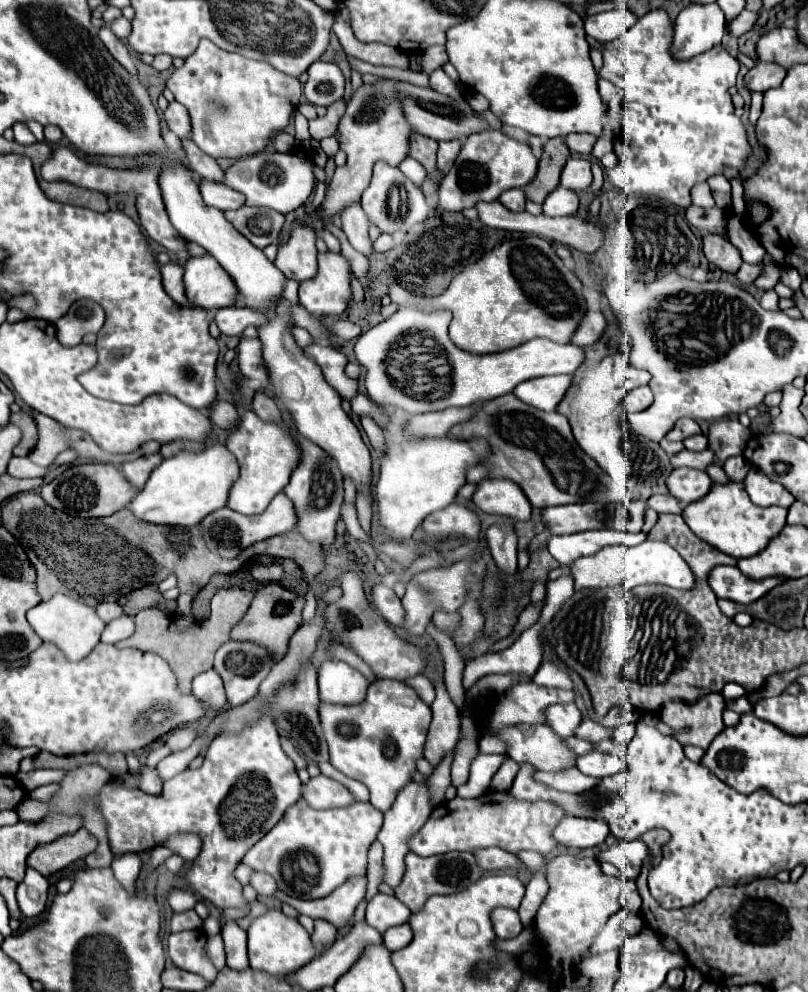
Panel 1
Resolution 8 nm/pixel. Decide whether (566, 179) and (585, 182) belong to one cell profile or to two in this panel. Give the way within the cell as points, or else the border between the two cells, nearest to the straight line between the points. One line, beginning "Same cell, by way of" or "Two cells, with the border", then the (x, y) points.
Same cell, by way of (575, 180)

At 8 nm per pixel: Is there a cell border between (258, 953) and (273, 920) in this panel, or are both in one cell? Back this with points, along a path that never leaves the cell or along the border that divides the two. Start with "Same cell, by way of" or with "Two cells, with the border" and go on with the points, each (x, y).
Same cell, by way of (265, 937)

